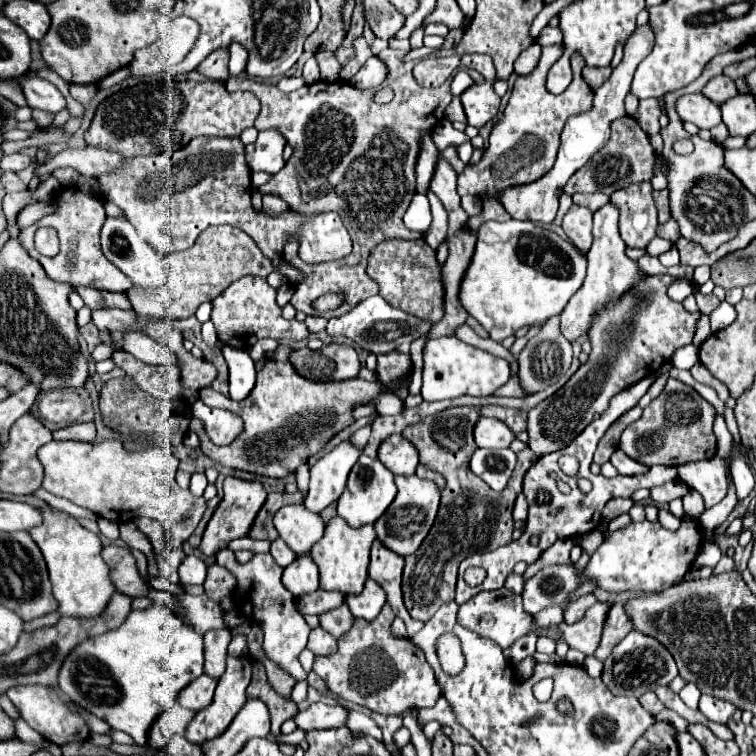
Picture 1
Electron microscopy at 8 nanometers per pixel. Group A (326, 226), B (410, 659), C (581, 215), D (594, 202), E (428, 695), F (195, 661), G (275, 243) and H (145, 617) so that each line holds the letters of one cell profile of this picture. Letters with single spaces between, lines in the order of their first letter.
A G
B E
C
D
F H

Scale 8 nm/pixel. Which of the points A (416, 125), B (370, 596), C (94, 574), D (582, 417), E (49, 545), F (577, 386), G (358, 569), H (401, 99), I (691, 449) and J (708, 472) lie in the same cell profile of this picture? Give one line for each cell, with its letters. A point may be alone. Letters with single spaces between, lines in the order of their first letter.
A H
B
C E
D F
G
I
J

